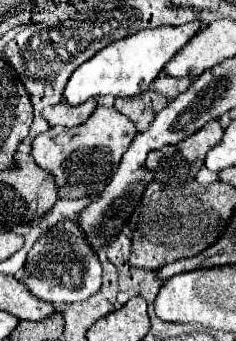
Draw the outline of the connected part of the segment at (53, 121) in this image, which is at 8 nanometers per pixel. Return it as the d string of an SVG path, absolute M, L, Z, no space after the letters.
M91 99L79 107L71 107L67 103L59 103L55 107L45 107L41 111L41 115L47 119L49 127L61 125L61 127L77 127L81 123L85 123L89 119L89 115L93 113L93 109L97 107L97 101Z

